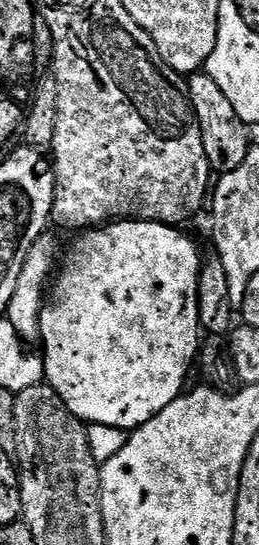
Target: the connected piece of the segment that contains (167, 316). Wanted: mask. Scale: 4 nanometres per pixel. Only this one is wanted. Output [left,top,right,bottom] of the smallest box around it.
[39,221,201,431]

